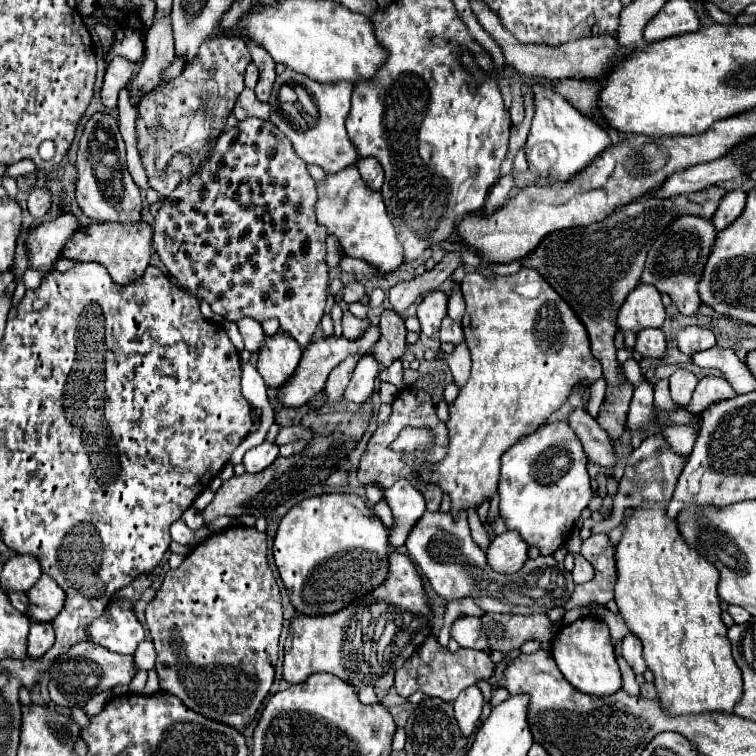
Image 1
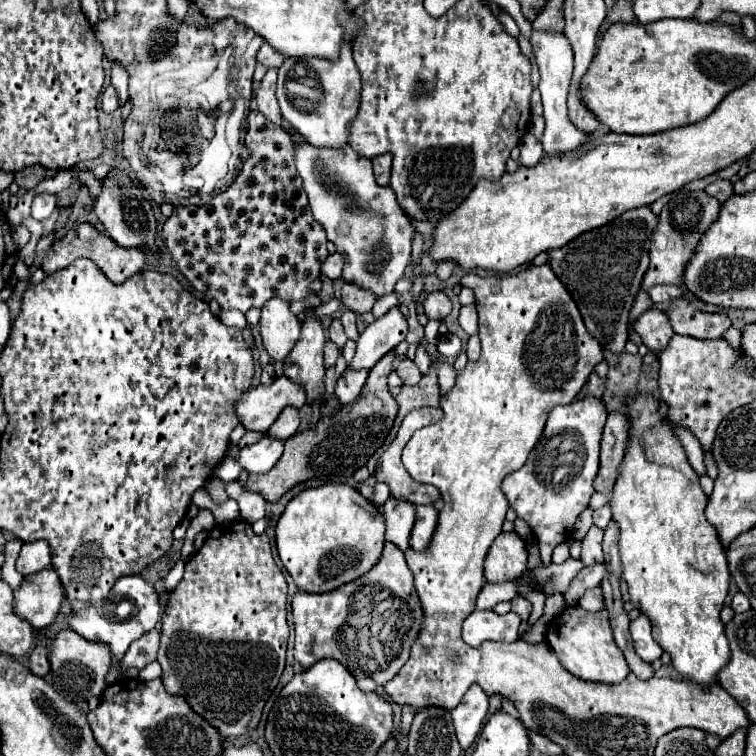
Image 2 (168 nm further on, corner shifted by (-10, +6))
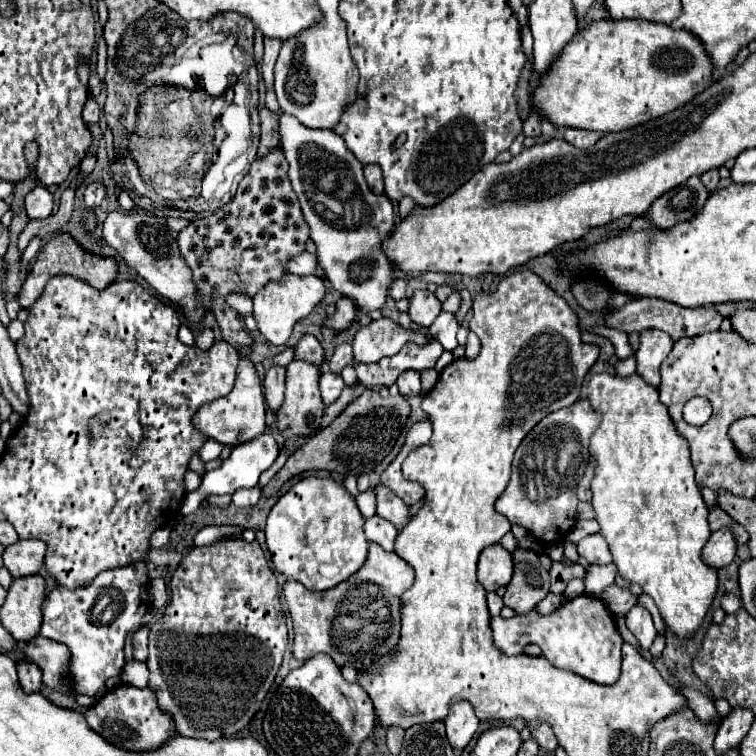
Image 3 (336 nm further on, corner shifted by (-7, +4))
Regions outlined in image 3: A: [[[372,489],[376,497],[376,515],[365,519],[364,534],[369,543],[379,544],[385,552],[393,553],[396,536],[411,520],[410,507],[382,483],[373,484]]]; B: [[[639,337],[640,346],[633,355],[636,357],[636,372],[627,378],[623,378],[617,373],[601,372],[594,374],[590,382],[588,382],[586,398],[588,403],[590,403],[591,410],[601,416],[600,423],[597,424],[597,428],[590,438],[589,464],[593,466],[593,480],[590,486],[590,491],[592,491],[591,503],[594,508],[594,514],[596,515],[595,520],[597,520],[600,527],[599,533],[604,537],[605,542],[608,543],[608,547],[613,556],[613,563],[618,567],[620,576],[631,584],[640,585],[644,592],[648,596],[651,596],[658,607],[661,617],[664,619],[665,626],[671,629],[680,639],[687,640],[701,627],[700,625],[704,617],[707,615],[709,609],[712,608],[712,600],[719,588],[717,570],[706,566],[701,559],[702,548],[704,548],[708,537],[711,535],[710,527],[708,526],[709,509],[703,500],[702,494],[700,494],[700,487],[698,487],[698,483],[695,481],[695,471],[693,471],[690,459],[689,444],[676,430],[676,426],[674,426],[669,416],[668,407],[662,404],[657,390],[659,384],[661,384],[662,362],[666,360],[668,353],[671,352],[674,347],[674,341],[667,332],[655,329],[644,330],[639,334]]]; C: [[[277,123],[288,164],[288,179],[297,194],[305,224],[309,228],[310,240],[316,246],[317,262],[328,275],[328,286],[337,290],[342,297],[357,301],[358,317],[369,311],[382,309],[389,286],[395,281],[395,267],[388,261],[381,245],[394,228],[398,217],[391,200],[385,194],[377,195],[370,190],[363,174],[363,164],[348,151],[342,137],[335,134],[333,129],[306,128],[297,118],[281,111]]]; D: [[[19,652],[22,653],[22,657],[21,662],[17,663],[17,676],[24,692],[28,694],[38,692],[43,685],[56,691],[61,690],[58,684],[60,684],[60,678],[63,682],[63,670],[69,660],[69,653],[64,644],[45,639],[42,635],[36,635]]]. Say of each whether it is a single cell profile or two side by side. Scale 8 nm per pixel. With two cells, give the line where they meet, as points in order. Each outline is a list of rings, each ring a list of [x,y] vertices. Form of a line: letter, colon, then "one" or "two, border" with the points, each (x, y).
A: two, border (376, 515), (391, 522), (399, 530)
B: two, border (636, 371), (647, 383), (657, 388)
C: one
D: two, border (21, 662), (33, 663), (40, 670), (43, 684)

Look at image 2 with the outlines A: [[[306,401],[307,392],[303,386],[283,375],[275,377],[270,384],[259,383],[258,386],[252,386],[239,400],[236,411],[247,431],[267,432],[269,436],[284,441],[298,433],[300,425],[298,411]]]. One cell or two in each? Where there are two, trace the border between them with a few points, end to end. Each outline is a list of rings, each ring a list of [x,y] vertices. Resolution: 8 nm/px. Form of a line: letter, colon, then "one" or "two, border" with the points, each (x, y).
A: two, border (297, 411), (294, 407), (287, 406), (272, 422), (267, 432)

